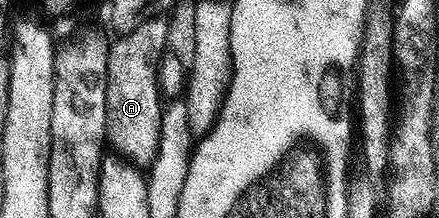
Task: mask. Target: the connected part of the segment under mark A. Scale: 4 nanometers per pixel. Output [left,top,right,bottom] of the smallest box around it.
[106,17,169,169]

